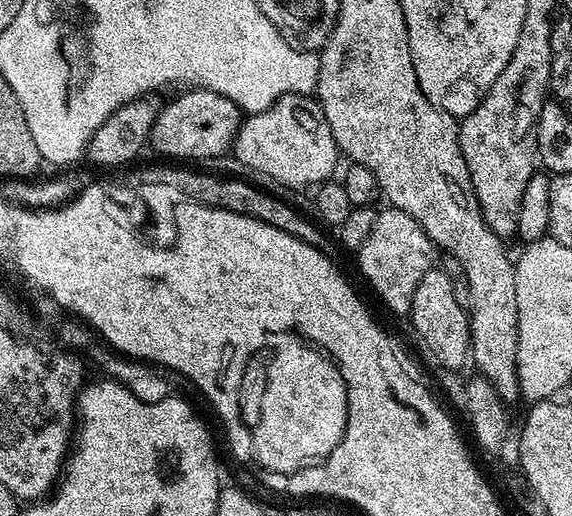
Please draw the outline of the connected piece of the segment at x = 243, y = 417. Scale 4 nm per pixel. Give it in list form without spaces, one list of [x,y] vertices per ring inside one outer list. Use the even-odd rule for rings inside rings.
[[[274,337],[270,347],[270,383],[264,399],[264,411],[236,409],[236,417],[250,441],[250,459],[243,466],[248,471],[252,470],[257,480],[264,475],[282,475],[284,479],[290,479],[306,471],[326,467],[326,463],[334,457],[338,445],[342,443],[342,435],[346,435],[348,405],[344,385],[340,375],[332,369],[332,361],[328,361],[322,353],[310,353],[308,349],[298,347],[292,339],[288,345],[288,339]]]

